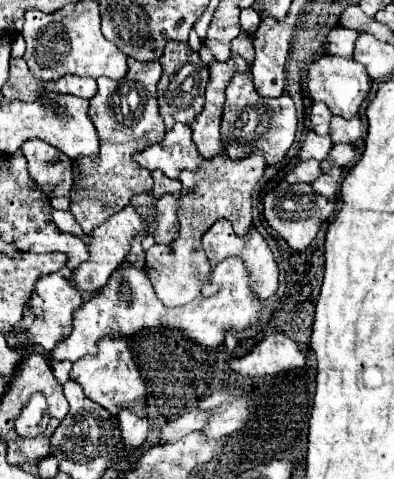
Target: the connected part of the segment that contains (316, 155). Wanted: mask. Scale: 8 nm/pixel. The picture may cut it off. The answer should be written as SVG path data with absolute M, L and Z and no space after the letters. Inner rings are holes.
M310 131L306 135L306 141L302 143L302 149L300 149L300 159L306 161L306 159L316 159L316 161L324 161L328 151L332 147L332 141L330 141L330 135L326 137L318 137L314 131Z

